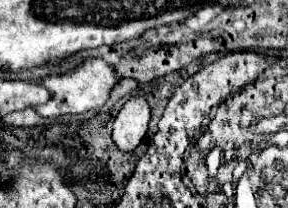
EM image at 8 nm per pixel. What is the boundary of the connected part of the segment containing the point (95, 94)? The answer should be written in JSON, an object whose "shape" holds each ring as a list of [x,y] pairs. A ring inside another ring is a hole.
{"shape":[[[87,58],[75,72],[69,72],[65,76],[49,76],[45,78],[41,84],[53,92],[55,96],[41,106],[35,106],[35,110],[41,116],[65,116],[65,114],[83,114],[87,110],[95,110],[101,108],[111,90],[121,82],[121,78],[117,76],[115,68],[111,64],[107,64],[103,58]]]}

